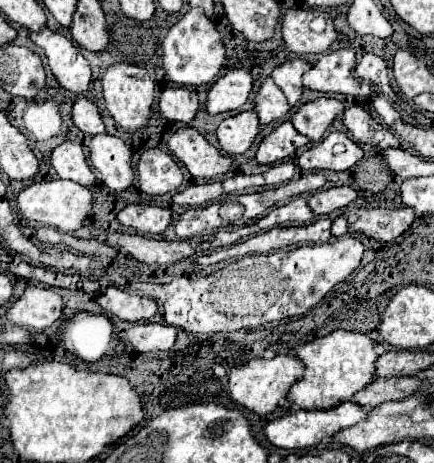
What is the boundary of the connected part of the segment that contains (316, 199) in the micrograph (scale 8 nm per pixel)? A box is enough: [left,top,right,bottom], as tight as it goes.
[308,185,358,215]

